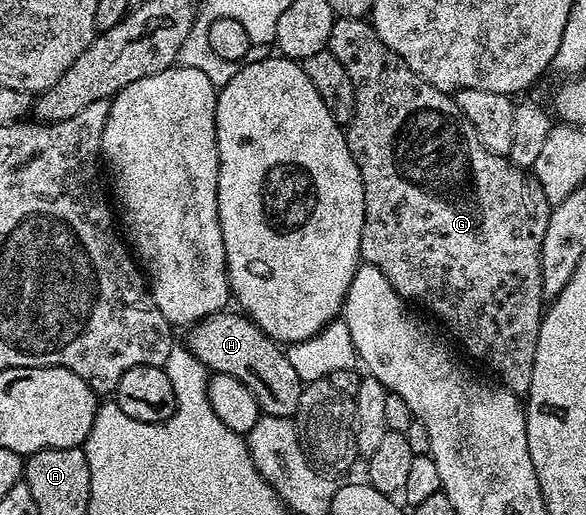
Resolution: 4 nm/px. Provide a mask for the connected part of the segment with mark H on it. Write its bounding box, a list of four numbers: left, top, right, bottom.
[184,311,304,418]

